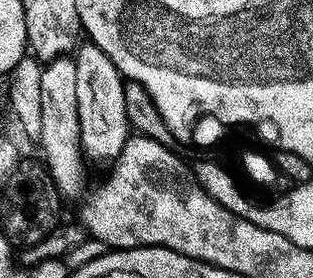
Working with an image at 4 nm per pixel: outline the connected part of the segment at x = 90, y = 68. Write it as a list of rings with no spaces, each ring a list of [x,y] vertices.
[[[82,44],[76,52],[75,60],[82,150],[90,162],[93,160],[97,163],[112,163],[117,160],[123,147],[131,139],[125,78],[115,67],[114,61],[98,45]]]

